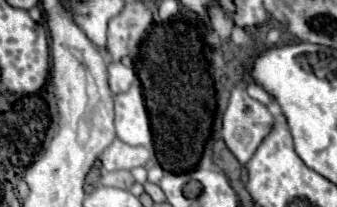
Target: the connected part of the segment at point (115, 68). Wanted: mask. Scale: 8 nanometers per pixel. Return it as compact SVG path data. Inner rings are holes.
M110 63L108 73L110 73L110 89L112 89L112 93L126 91L134 81L134 71L124 67L122 63Z

